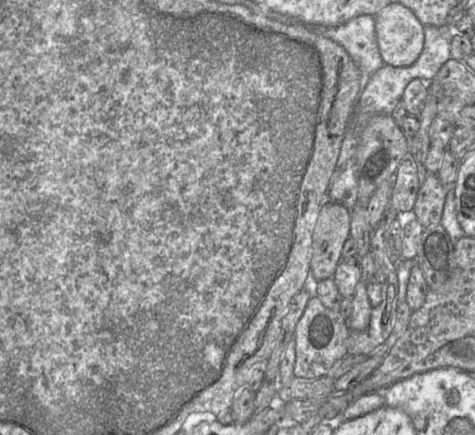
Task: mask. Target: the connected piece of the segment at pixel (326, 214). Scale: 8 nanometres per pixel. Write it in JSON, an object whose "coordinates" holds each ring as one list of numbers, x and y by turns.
{"coordinates":[[326,202,317,217,312,237,312,254,310,259,310,277,319,282,333,278,345,241,350,237,350,212,342,205]]}

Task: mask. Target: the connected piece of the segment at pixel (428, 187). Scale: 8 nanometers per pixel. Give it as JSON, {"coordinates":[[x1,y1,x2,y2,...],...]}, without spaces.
{"coordinates":[[428,173,420,186,413,212,423,227,441,224,447,189,437,174]]}

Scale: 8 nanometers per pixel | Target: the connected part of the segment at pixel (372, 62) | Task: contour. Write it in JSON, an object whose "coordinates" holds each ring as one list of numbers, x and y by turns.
{"coordinates":[[359,15,333,27,312,23,303,25,309,31,341,45,357,65,364,81,385,65,377,44,375,20,371,15]]}

